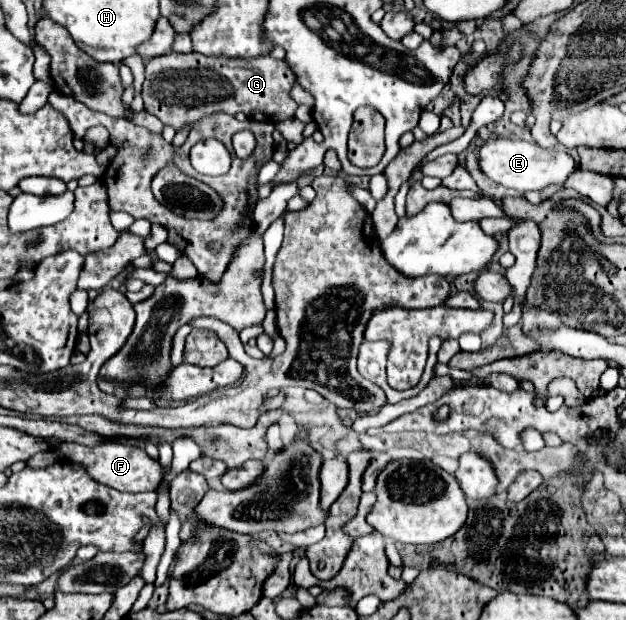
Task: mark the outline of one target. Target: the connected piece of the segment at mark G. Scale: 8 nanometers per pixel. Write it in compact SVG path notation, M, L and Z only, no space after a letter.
M169 52L165 56L151 58L145 64L143 102L149 114L157 116L165 126L175 128L177 132L185 124L191 124L215 112L243 112L251 120L277 124L287 118L293 118L297 110L297 104L291 98L291 88L295 84L297 78L293 70L285 66L285 60L275 60L273 56L241 60L203 56L197 52Z

